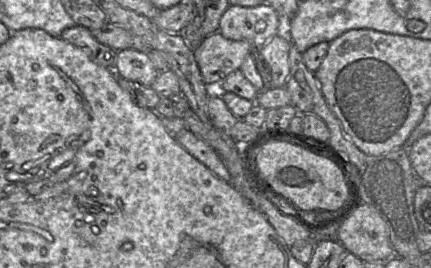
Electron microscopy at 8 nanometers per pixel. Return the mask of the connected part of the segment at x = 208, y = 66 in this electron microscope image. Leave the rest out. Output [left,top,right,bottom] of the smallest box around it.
[194,32,255,90]

